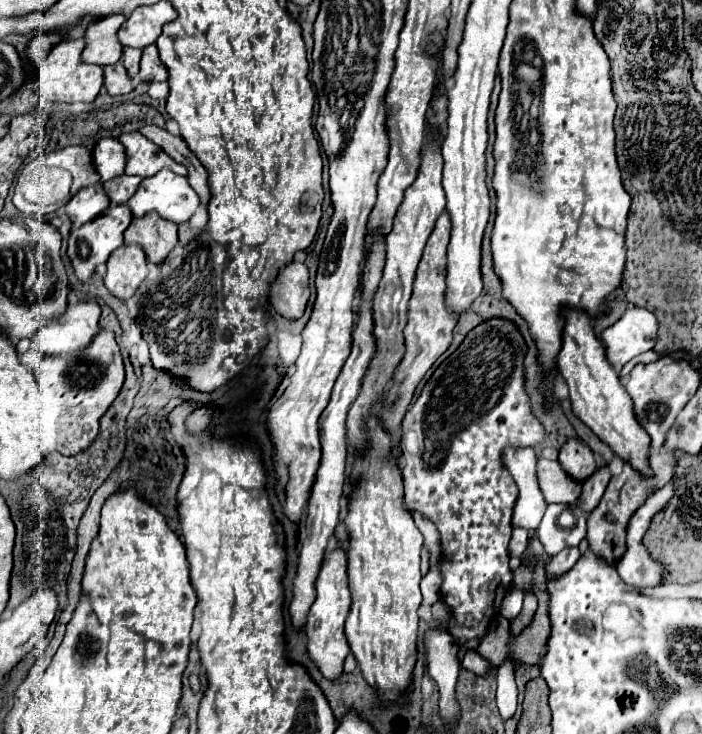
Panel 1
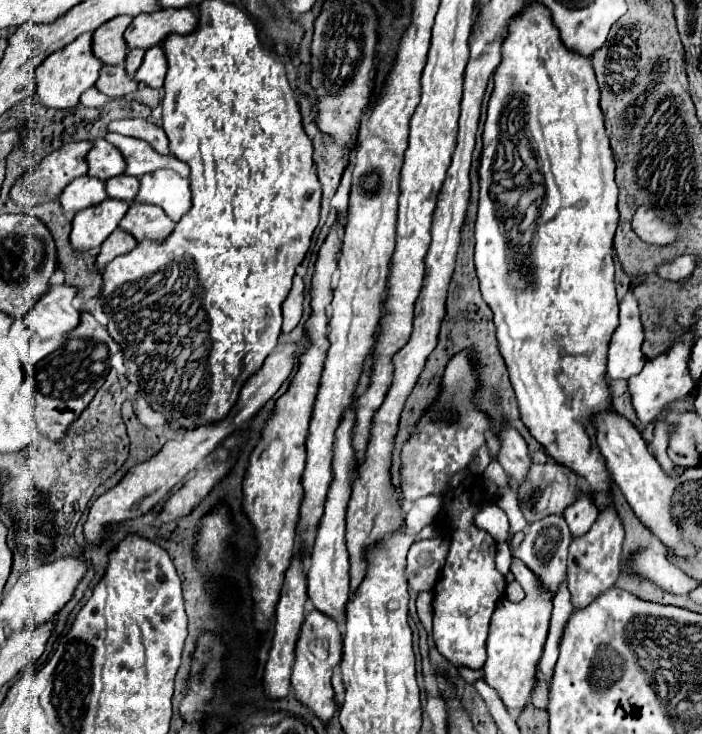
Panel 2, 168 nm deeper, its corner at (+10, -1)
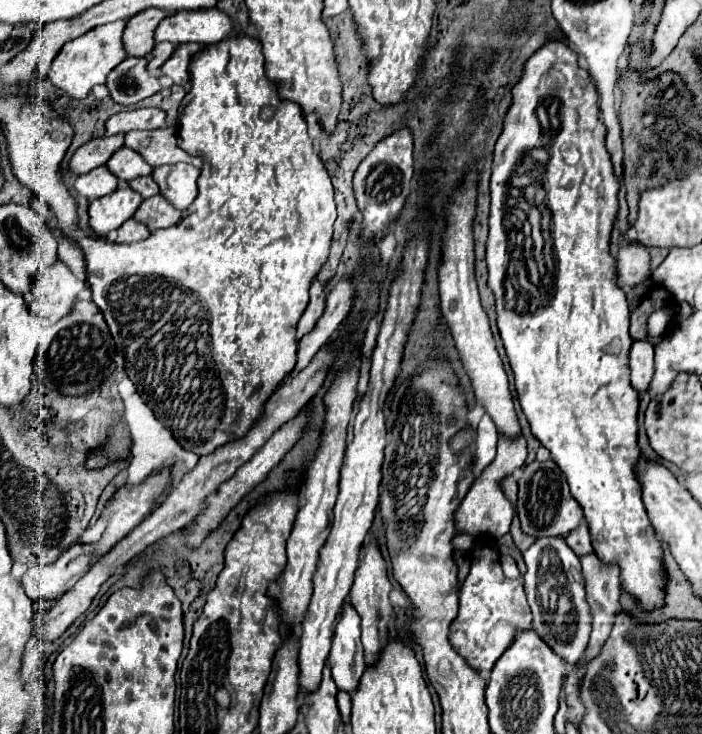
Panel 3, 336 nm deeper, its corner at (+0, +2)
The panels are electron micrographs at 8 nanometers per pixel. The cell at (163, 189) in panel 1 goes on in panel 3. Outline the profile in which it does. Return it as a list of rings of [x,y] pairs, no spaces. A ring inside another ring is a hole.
[[[186,162],[158,166],[152,172],[152,178],[160,186],[160,194],[166,200],[170,200],[178,210],[186,210],[194,202],[198,176],[200,176],[200,170]]]

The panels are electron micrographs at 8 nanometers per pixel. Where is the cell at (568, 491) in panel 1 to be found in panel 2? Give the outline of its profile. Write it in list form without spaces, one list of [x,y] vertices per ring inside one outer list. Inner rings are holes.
[[[504,429],[500,433],[500,439],[502,439],[502,451],[498,455],[498,461],[504,467],[504,471],[520,485],[526,481],[528,471],[532,467],[528,445],[516,429]]]

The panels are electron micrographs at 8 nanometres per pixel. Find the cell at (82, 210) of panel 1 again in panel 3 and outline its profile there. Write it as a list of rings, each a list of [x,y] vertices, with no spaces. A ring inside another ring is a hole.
[[[98,166],[92,172],[78,176],[74,188],[80,196],[86,196],[88,200],[96,200],[100,196],[114,192],[118,188],[118,178],[106,166]]]

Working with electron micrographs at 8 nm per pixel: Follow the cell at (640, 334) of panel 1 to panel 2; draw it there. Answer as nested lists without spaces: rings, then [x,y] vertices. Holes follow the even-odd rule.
[[[632,291],[620,301],[620,325],[608,343],[608,375],[612,379],[628,379],[642,371],[646,357],[642,353],[644,325]]]

